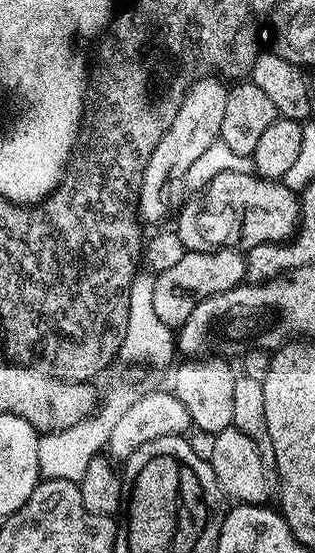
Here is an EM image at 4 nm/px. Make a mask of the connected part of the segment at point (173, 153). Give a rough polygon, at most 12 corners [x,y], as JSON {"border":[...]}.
{"border":[[229,86],[186,89],[141,181],[142,223],[164,216],[173,182],[219,141]]}

